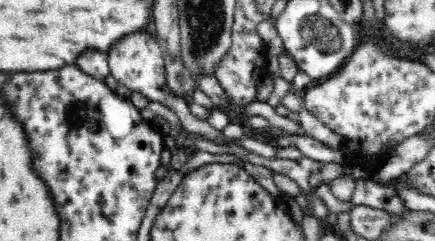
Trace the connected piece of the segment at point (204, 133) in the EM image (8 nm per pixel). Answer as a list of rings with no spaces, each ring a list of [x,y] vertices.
[[[142,29],[142,31],[134,33],[134,35],[126,35],[126,39],[120,39],[118,43],[114,43],[114,45],[110,47],[110,51],[106,51],[106,53],[109,73],[111,73],[118,82],[122,83],[122,85],[126,85],[129,90],[145,95],[149,101],[159,102],[171,108],[180,118],[180,123],[184,131],[190,134],[196,134],[196,137],[200,136],[200,138],[211,141],[216,145],[225,145],[226,147],[232,144],[237,145],[236,141],[238,139],[226,137],[222,131],[214,129],[206,120],[198,119],[195,115],[192,115],[185,100],[174,96],[174,94],[168,94],[162,48],[157,39],[152,37],[150,31]]]

